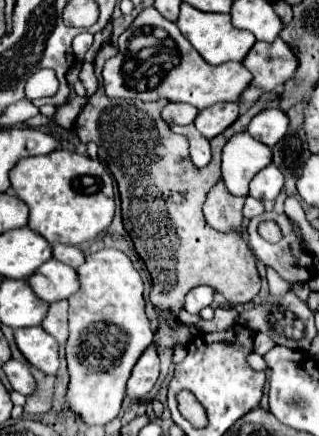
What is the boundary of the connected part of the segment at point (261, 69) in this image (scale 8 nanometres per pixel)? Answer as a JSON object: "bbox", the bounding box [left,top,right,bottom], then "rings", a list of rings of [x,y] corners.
{"bbox":[242,37,298,101],"rings":[[[280,37],[272,43],[256,41],[246,59],[242,61],[250,73],[254,73],[254,81],[250,89],[242,95],[244,101],[256,101],[266,91],[276,91],[276,87],[284,85],[298,67],[298,57]]]}

